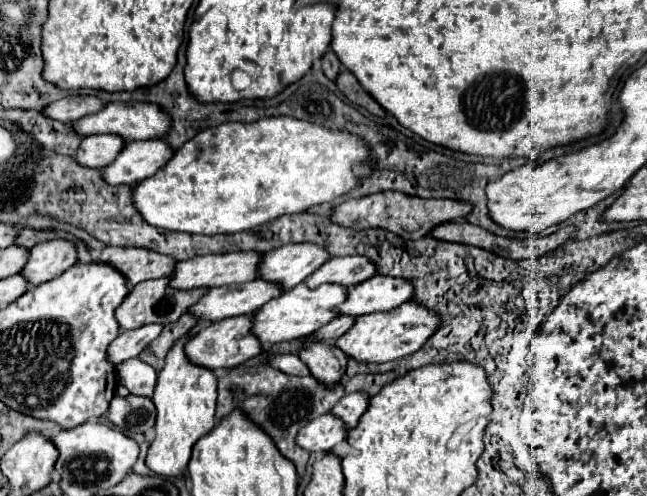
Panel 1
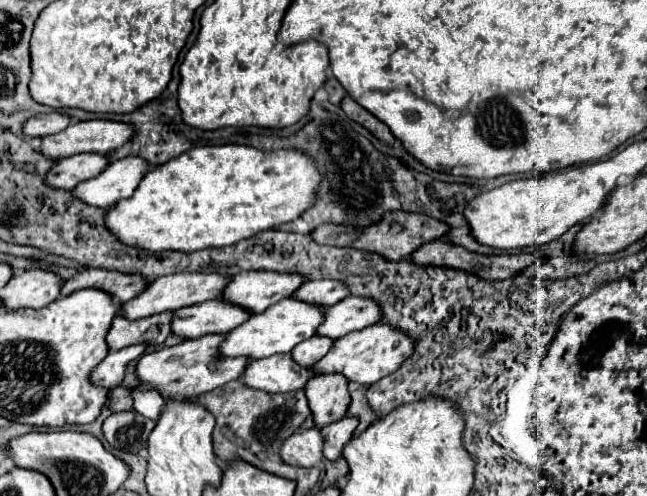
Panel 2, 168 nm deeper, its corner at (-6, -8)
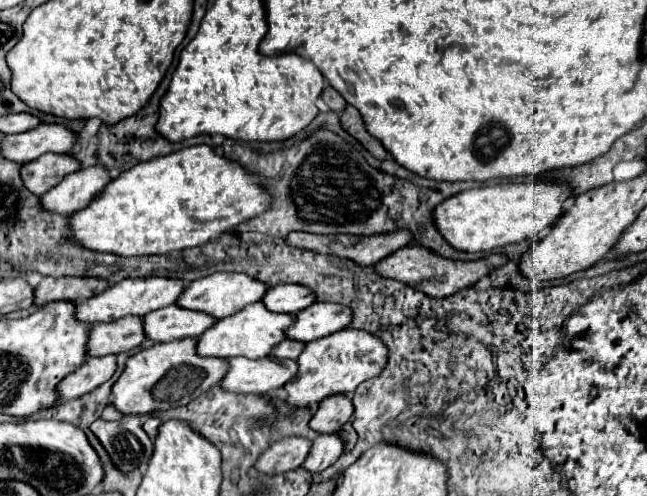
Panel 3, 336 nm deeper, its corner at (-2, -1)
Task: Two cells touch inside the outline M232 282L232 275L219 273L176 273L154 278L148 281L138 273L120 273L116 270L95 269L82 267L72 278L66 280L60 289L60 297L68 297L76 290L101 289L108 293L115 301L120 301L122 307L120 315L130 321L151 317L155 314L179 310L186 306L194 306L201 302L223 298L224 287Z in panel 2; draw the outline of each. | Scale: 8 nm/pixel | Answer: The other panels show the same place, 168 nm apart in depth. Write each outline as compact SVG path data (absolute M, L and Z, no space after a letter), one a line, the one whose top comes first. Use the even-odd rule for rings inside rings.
M82 267L60 289L60 297L68 297L76 290L101 289L115 301L127 303L148 286L147 278L138 273L120 273L116 270Z
M176 273L154 278L144 291L130 299L129 302L122 303L120 315L130 321L136 321L139 318L179 310L179 308L194 306L201 302L222 299L224 287L230 282L232 282L232 275L224 276L219 273Z

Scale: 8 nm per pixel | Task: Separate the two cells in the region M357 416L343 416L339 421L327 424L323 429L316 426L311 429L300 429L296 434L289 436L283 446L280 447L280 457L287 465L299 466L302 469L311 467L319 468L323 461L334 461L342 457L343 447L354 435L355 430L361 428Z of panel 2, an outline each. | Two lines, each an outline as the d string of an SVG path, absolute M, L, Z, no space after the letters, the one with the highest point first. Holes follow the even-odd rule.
M343 416L339 421L331 422L322 429L324 439L323 456L326 461L334 461L342 457L343 447L354 435L355 430L361 428L357 416Z
M316 426L300 429L285 440L280 447L280 457L287 465L299 466L302 469L319 468L325 460L323 447L322 429Z

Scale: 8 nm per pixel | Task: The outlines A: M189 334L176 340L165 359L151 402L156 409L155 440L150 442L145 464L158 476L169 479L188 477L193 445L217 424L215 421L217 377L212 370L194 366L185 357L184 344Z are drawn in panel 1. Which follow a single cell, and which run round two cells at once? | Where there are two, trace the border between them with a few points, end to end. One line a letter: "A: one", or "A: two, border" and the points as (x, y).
A: one

